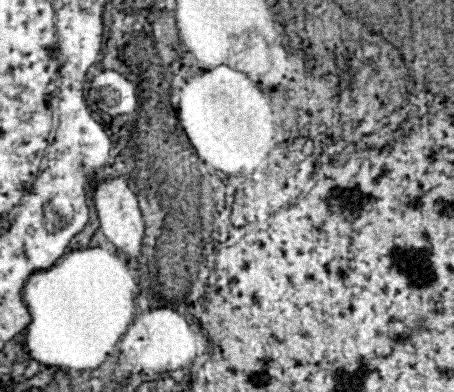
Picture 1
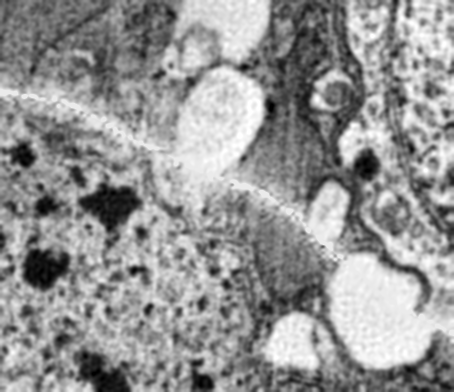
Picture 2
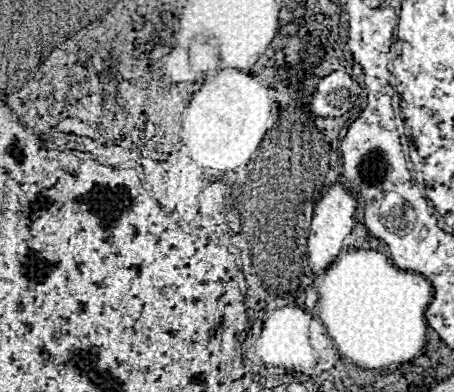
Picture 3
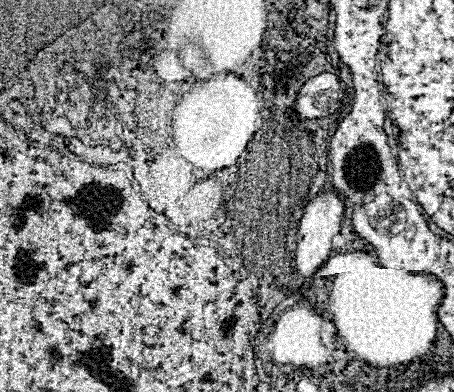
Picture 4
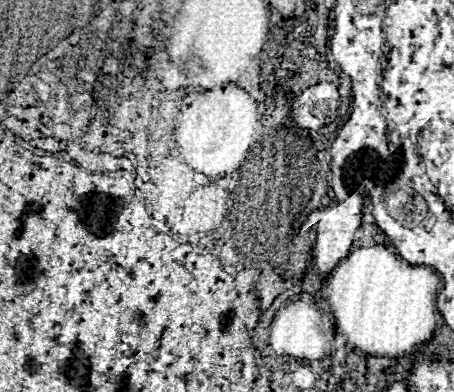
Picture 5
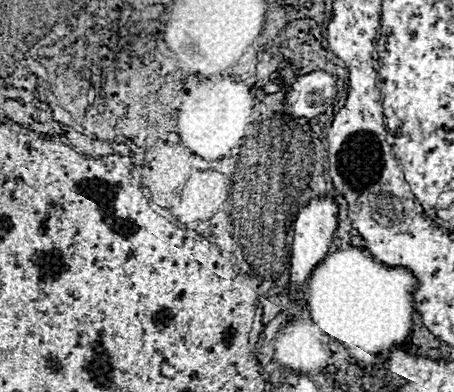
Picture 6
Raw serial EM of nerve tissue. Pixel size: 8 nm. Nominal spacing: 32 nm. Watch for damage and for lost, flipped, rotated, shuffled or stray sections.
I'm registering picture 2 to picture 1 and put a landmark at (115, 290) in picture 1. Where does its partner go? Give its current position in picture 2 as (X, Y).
(345, 291)

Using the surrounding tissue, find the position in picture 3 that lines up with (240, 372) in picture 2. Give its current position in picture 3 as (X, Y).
(234, 369)

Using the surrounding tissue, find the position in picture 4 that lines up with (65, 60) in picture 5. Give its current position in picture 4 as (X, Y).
(64, 53)

